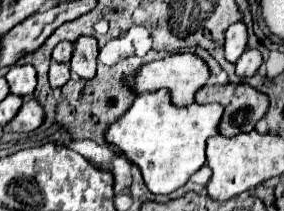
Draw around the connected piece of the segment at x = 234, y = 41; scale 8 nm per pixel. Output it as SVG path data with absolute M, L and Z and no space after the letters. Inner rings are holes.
M242 21L230 25L226 31L226 41L224 41L224 57L230 63L236 63L240 55L246 51L246 25Z

